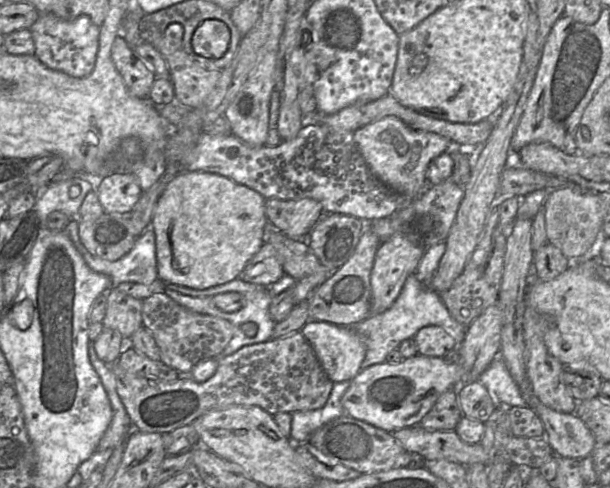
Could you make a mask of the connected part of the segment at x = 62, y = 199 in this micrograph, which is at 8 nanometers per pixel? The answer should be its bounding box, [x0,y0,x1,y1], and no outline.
[33,177,94,229]

